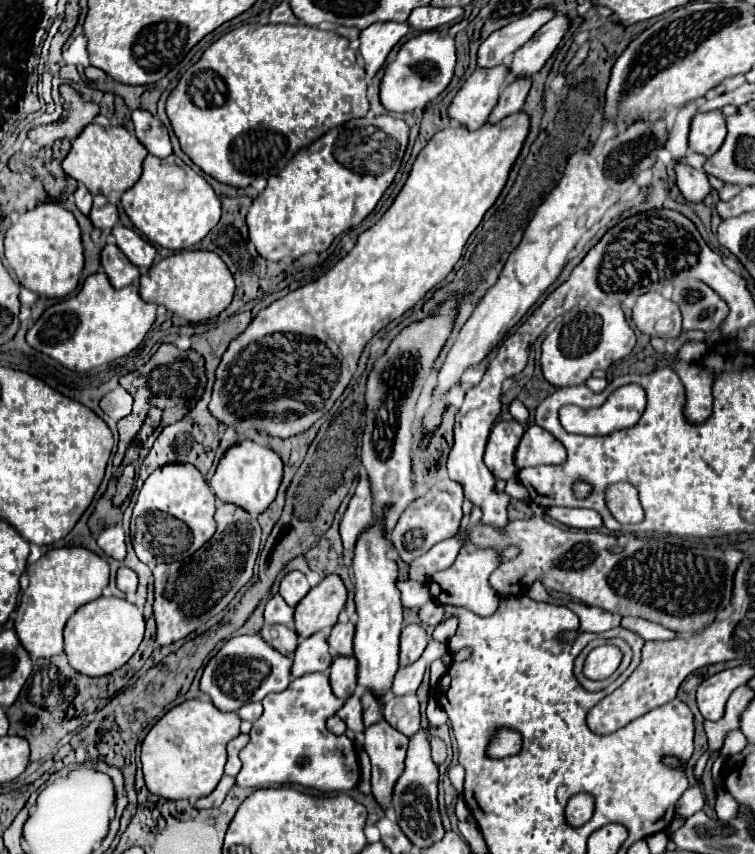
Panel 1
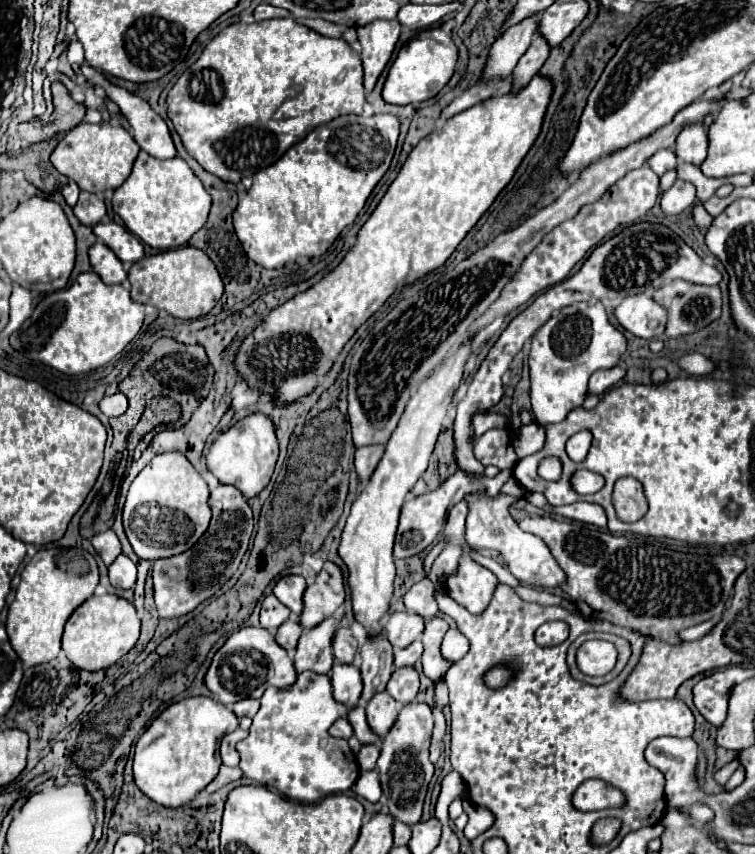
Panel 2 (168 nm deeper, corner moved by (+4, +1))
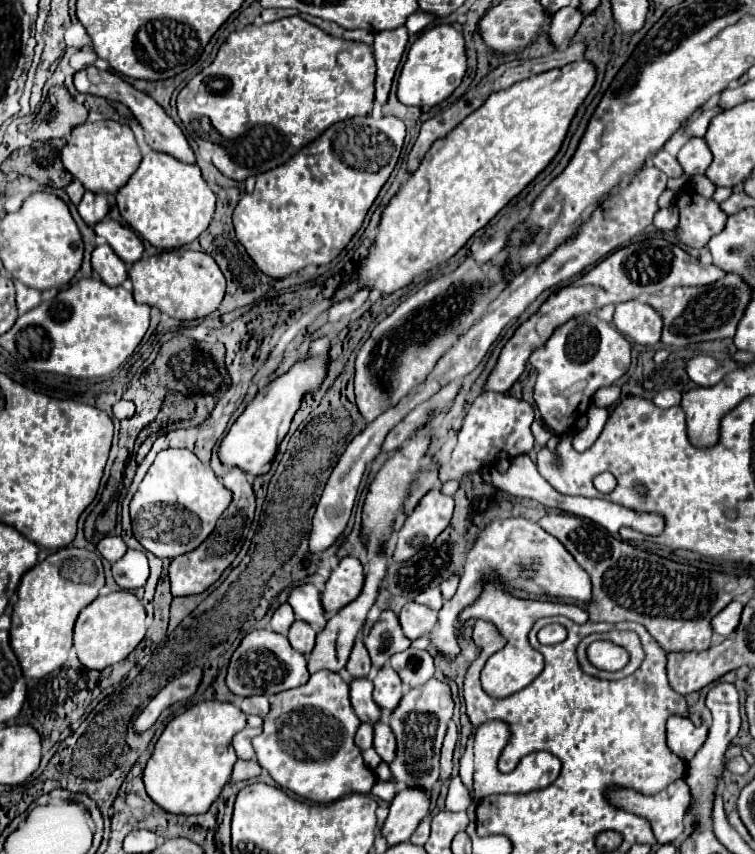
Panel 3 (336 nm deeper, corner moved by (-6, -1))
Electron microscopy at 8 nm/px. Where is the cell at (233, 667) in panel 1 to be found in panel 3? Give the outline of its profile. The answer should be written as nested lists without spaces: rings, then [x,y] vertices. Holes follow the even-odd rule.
[[[258,629],[248,633],[240,647],[234,651],[226,675],[228,689],[238,697],[250,697],[250,695],[266,695],[272,697],[280,691],[300,687],[308,683],[310,673],[306,669],[306,659],[302,653],[292,649],[288,639],[280,633],[274,633],[272,629]]]

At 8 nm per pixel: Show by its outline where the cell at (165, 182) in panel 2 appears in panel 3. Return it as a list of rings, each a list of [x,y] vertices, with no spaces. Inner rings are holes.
[[[146,151],[140,167],[116,193],[116,203],[124,221],[150,245],[162,249],[182,247],[194,241],[212,221],[216,197],[202,179],[198,165],[186,165],[178,159]]]

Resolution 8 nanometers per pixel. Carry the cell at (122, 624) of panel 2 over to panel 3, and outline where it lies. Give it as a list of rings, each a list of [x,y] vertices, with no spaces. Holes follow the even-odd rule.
[[[116,591],[96,597],[80,615],[74,627],[74,649],[88,669],[104,669],[124,661],[146,635],[146,611],[140,599],[130,591]]]

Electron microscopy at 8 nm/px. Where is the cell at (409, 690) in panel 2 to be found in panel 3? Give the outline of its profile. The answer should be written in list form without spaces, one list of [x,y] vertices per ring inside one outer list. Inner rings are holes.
[[[408,647],[404,653],[390,657],[390,667],[400,675],[404,687],[416,687],[426,683],[434,675],[434,659],[428,651]]]

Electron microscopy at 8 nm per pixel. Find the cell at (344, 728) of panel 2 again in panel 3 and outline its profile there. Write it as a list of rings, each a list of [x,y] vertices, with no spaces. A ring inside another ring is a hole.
[[[362,723],[360,729],[358,729],[358,733],[356,733],[356,745],[358,745],[362,751],[366,751],[366,749],[372,747],[372,737],[374,737],[372,725]]]

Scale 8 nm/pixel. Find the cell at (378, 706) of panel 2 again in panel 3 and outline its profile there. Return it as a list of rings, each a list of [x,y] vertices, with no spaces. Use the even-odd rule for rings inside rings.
[[[384,665],[384,669],[378,669],[374,675],[374,701],[388,713],[400,703],[404,695],[400,677],[390,665]]]

